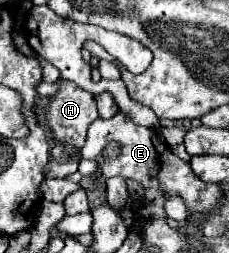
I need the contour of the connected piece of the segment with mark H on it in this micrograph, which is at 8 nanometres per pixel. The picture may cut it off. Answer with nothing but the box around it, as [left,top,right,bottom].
[46,79,98,149]

